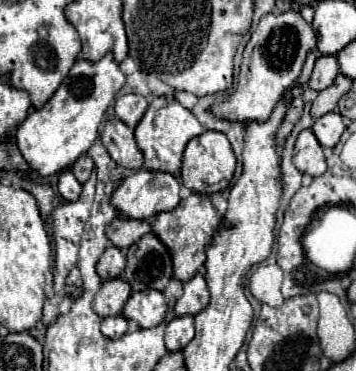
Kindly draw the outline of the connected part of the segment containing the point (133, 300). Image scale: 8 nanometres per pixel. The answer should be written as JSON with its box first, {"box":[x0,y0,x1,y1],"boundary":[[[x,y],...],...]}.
{"box":[122,289,168,327],"boundary":[[[156,289],[148,291],[134,291],[122,309],[122,315],[128,319],[138,321],[140,327],[154,327],[164,321],[168,311],[166,295]]]}

